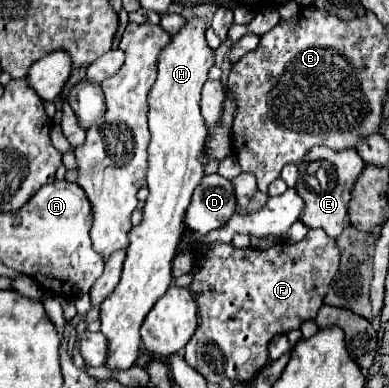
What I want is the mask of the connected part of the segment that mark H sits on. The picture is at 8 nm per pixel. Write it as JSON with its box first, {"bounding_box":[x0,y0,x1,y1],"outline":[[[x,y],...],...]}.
{"bounding_box":[101,18,213,370],"outline":[[[197,18],[187,20],[159,56],[157,80],[149,92],[149,196],[143,206],[141,224],[133,226],[129,232],[121,282],[113,290],[113,296],[101,304],[101,332],[109,340],[109,368],[125,370],[133,366],[141,344],[139,328],[155,302],[173,284],[171,264],[177,256],[181,236],[187,230],[185,212],[193,190],[205,176],[207,160],[203,152],[207,148],[209,130],[201,116],[199,98],[213,62],[213,50],[205,40],[205,22]]]}

